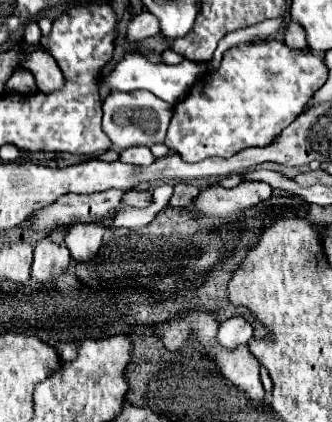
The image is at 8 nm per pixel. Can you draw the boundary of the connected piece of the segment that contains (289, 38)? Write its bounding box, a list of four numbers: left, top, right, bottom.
[284,19,308,49]

